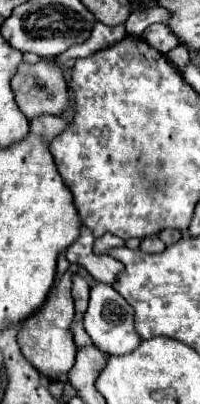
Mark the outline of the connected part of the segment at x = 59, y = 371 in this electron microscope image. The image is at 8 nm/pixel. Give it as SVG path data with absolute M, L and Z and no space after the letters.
M72 264L68 268L68 272L62 276L62 280L56 282L54 290L50 292L50 296L42 304L42 308L36 310L28 320L24 320L20 334L18 334L18 344L20 344L24 358L48 380L56 380L56 378L64 380L74 366L76 344L74 344L74 336L70 330L72 318L74 318L74 304L72 304L72 296L70 296L70 276L76 272L76 268L78 268L76 264Z

